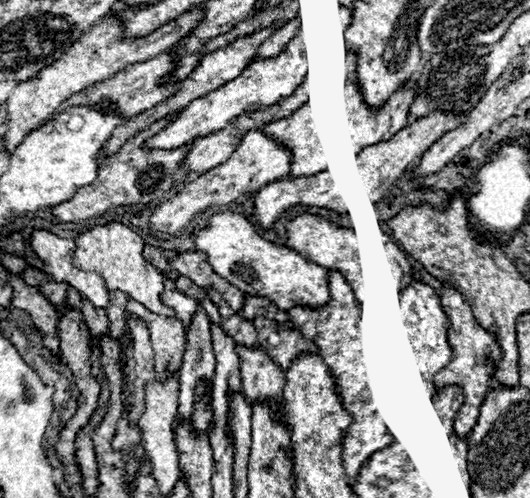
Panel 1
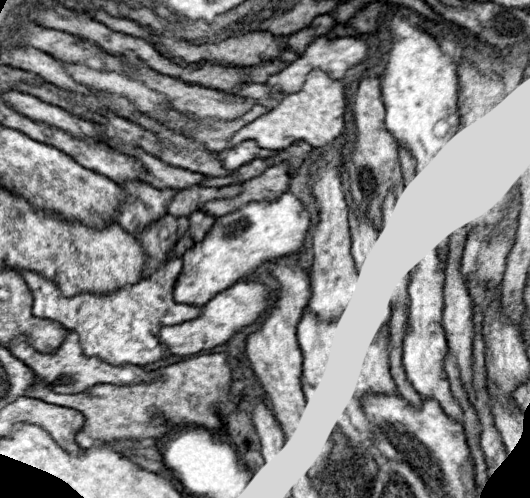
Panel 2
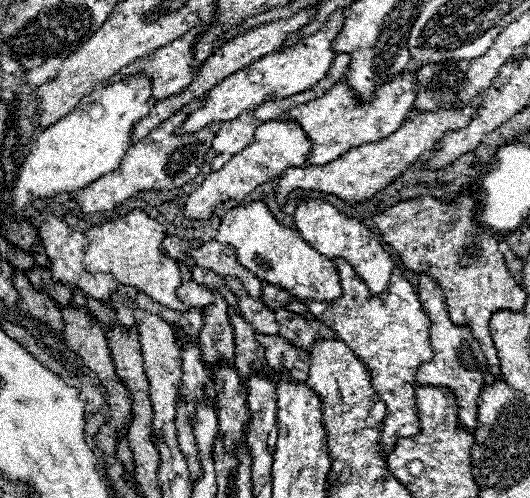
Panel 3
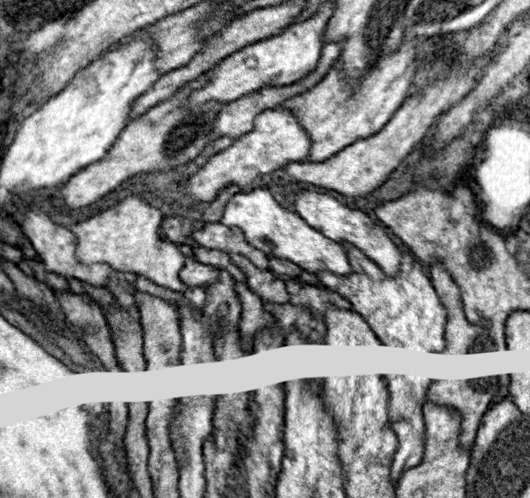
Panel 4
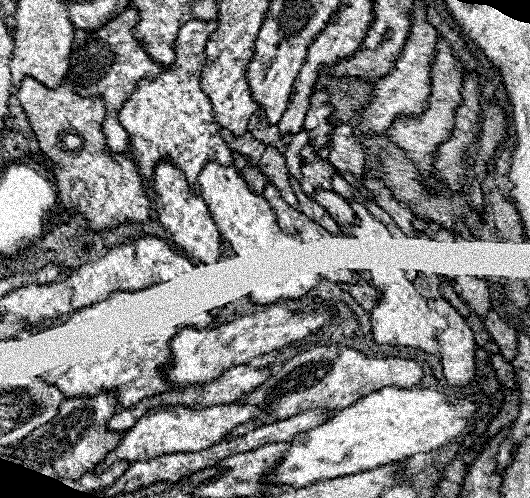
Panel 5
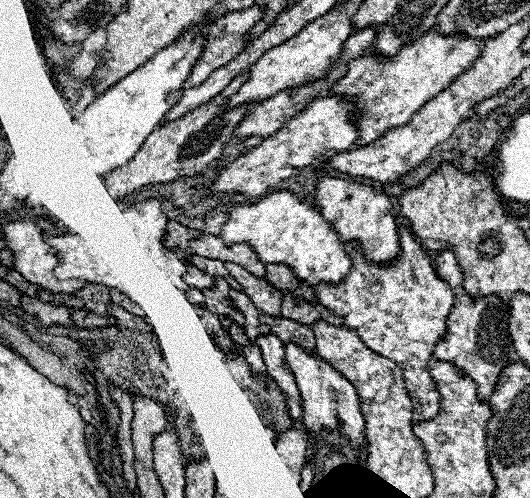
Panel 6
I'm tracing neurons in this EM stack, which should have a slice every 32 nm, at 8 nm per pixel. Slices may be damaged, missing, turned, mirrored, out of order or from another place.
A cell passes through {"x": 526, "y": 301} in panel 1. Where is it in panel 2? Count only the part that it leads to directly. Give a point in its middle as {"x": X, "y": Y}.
{"x": 183, "y": 392}

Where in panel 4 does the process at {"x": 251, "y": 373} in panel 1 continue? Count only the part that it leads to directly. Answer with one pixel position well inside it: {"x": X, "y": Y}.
{"x": 291, "y": 317}

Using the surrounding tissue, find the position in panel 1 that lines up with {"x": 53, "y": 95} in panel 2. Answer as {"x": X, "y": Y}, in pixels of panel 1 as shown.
{"x": 201, "y": 488}

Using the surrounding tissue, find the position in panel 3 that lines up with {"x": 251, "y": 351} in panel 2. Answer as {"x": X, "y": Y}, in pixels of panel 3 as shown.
{"x": 362, "y": 196}

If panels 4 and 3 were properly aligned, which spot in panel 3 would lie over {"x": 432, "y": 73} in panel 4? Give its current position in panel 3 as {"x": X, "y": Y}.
{"x": 439, "y": 95}

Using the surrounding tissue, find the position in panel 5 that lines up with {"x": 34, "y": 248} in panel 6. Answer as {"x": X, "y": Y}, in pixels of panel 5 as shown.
{"x": 451, "y": 356}

